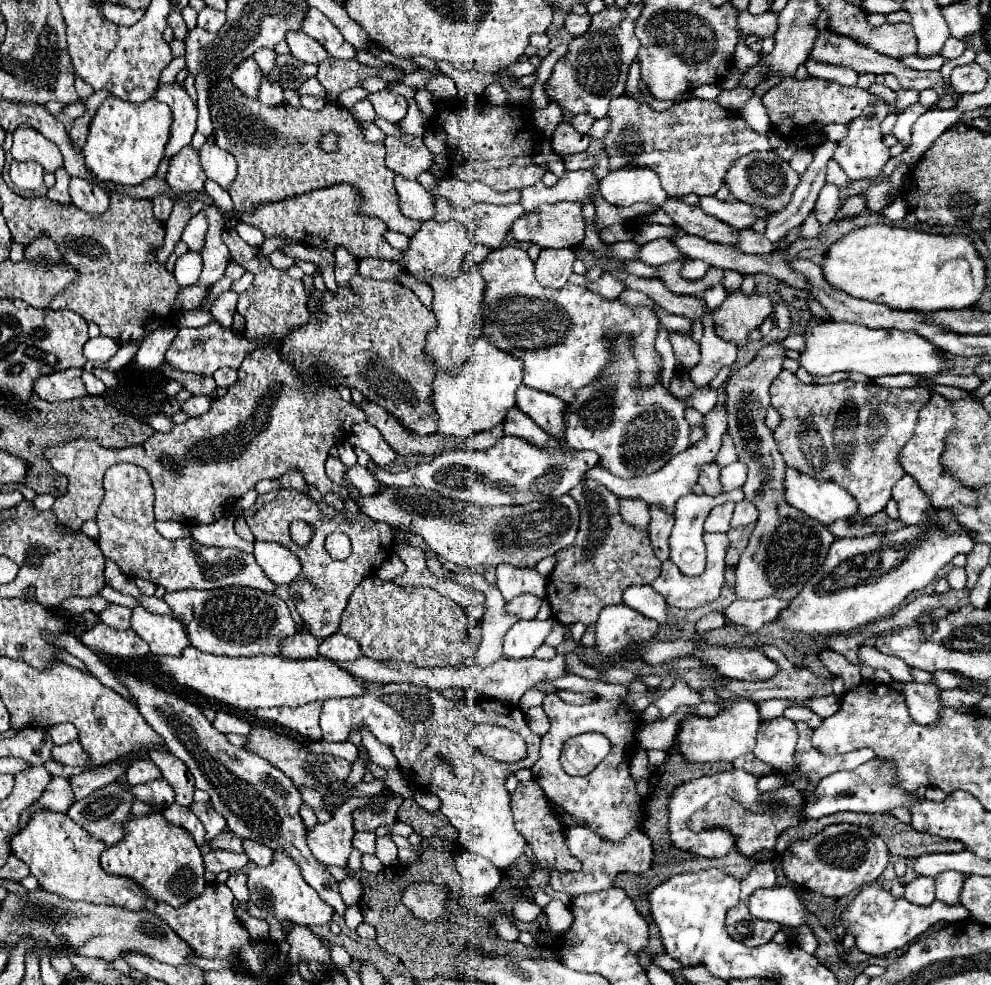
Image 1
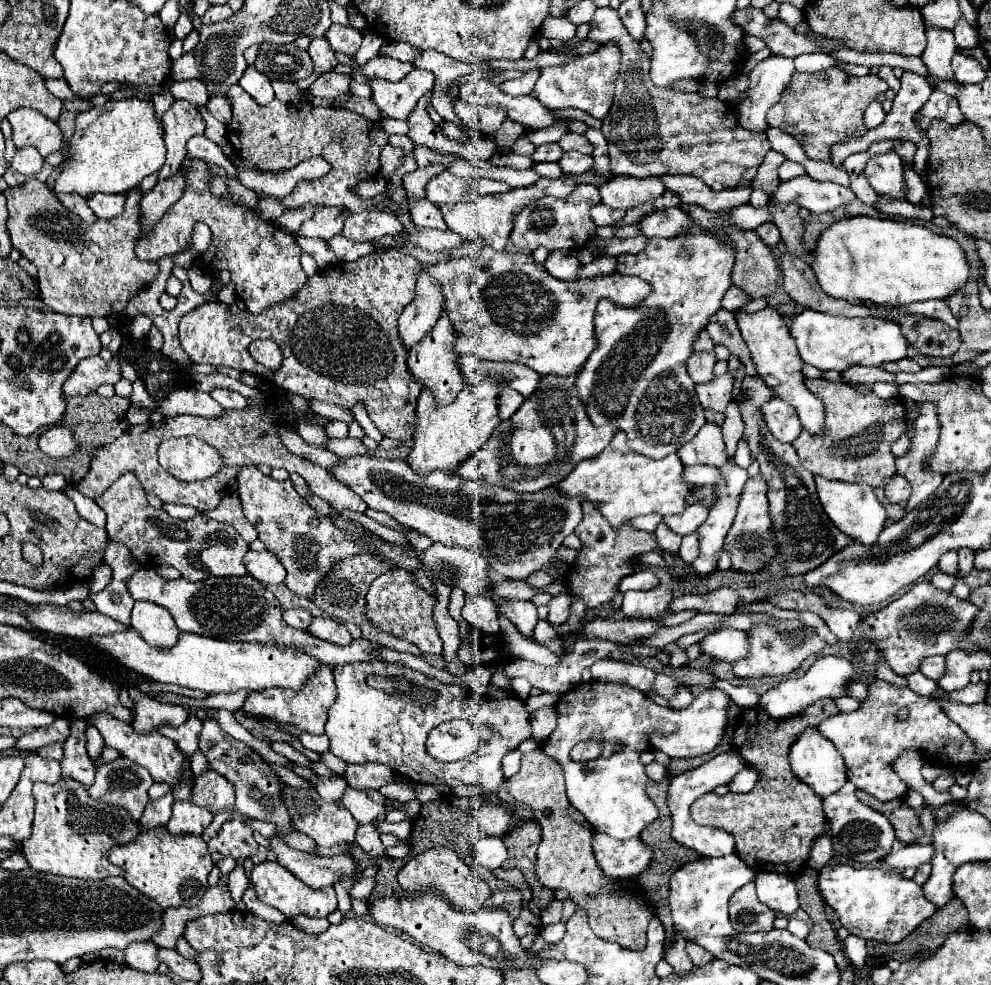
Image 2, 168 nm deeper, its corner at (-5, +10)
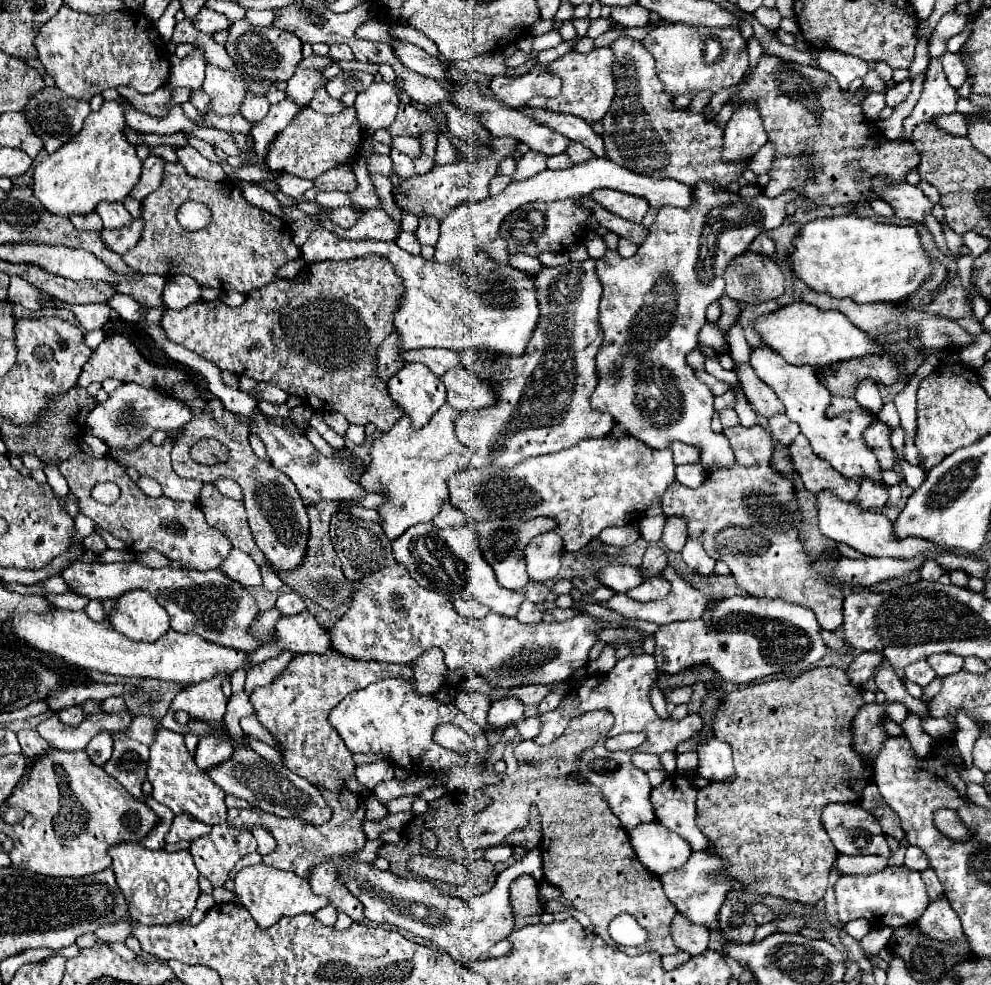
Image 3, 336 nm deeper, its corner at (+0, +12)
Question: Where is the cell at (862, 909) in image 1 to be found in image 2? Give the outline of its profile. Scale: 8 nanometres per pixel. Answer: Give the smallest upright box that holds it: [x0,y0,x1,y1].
[818,864,938,944]

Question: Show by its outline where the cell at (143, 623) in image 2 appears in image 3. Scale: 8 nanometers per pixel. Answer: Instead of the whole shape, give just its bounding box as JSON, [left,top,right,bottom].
[109,590,171,642]

